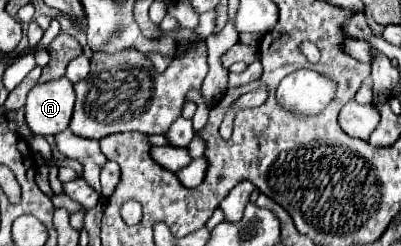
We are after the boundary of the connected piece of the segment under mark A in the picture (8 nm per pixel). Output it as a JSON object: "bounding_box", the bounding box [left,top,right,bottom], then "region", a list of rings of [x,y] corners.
{"bounding_box":[25,77,73,135],"region":[[[65,77],[37,83],[27,95],[25,123],[35,135],[57,135],[69,127],[73,103],[73,83]]]}

